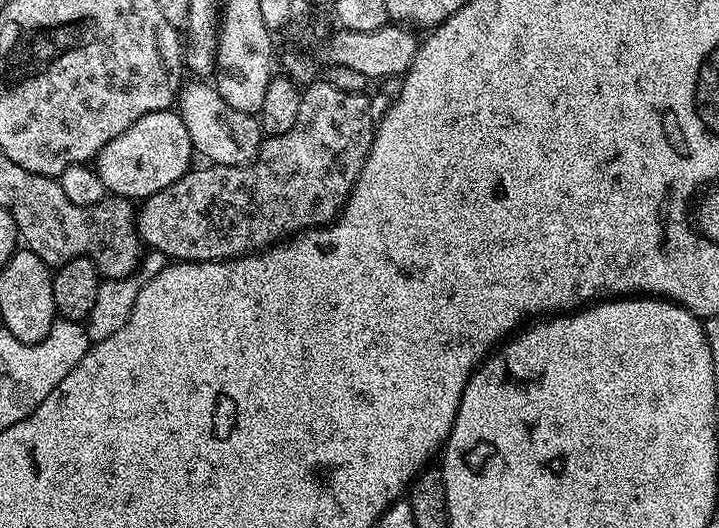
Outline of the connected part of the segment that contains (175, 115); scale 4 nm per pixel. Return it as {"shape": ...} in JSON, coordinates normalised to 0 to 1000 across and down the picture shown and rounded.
{"shape":[[[235,208],[231,212],[204,212],[186,239],[170,246],[164,261],[147,269],[147,277],[139,286],[139,294],[131,305],[131,320],[139,333],[146,358],[163,375],[199,383],[207,371],[231,360],[248,337],[253,337],[268,316],[270,282],[264,269],[264,246],[259,246],[259,231],[252,223],[249,210]]]}

